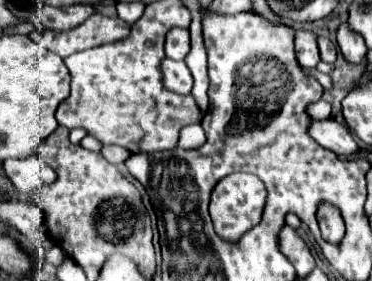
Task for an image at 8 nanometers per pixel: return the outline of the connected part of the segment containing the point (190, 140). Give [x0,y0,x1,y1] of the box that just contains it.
[179,125,205,149]

